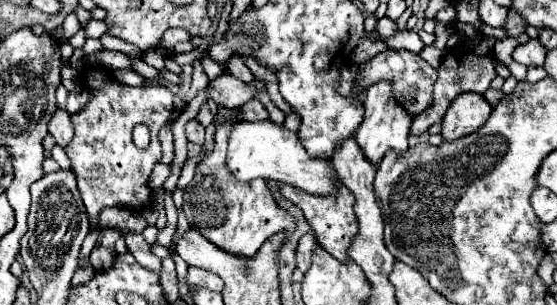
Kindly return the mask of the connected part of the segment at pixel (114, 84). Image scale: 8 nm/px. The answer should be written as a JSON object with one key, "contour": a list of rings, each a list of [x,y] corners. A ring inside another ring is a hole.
{"contour":[[[102,67],[88,69],[84,75],[84,81],[82,81],[82,87],[86,91],[90,91],[90,101],[84,105],[84,109],[70,115],[72,125],[74,125],[74,137],[66,145],[66,155],[70,157],[72,171],[76,173],[76,179],[78,179],[78,191],[86,205],[86,213],[90,219],[90,231],[94,231],[94,229],[98,229],[96,225],[98,225],[100,211],[106,207],[122,207],[122,209],[130,209],[130,211],[138,211],[138,213],[148,209],[148,205],[152,201],[152,189],[148,185],[148,179],[150,179],[152,167],[162,157],[162,145],[158,139],[158,131],[168,121],[168,117],[174,109],[174,95],[168,88],[161,85],[152,87],[124,85],[124,83],[112,79],[112,75]],[[140,123],[144,123],[152,133],[152,141],[150,141],[148,149],[138,149],[132,143],[132,131]]]}

